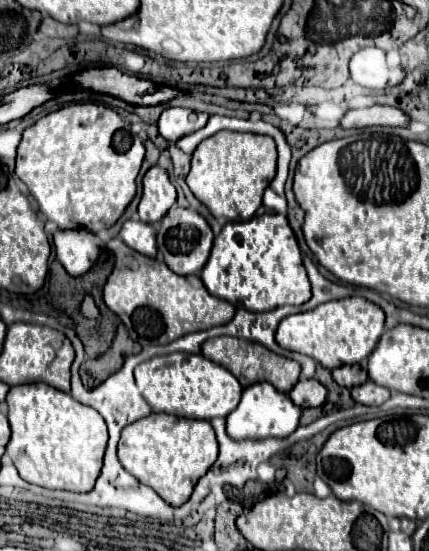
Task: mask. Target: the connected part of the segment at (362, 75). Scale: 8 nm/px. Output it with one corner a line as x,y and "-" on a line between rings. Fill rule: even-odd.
366,47
352,57
350,75
352,75
352,81
362,87
388,91
404,81
406,71
400,65
392,67
386,61
386,51
378,47

